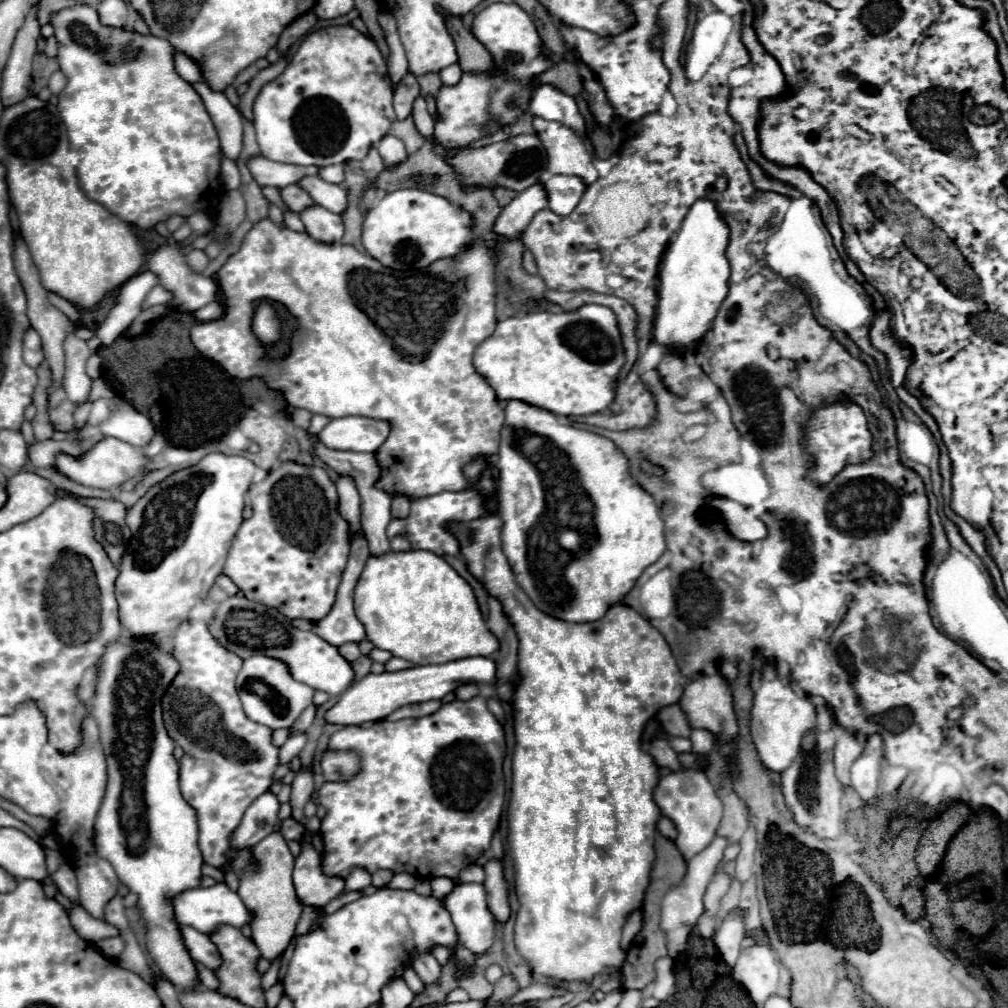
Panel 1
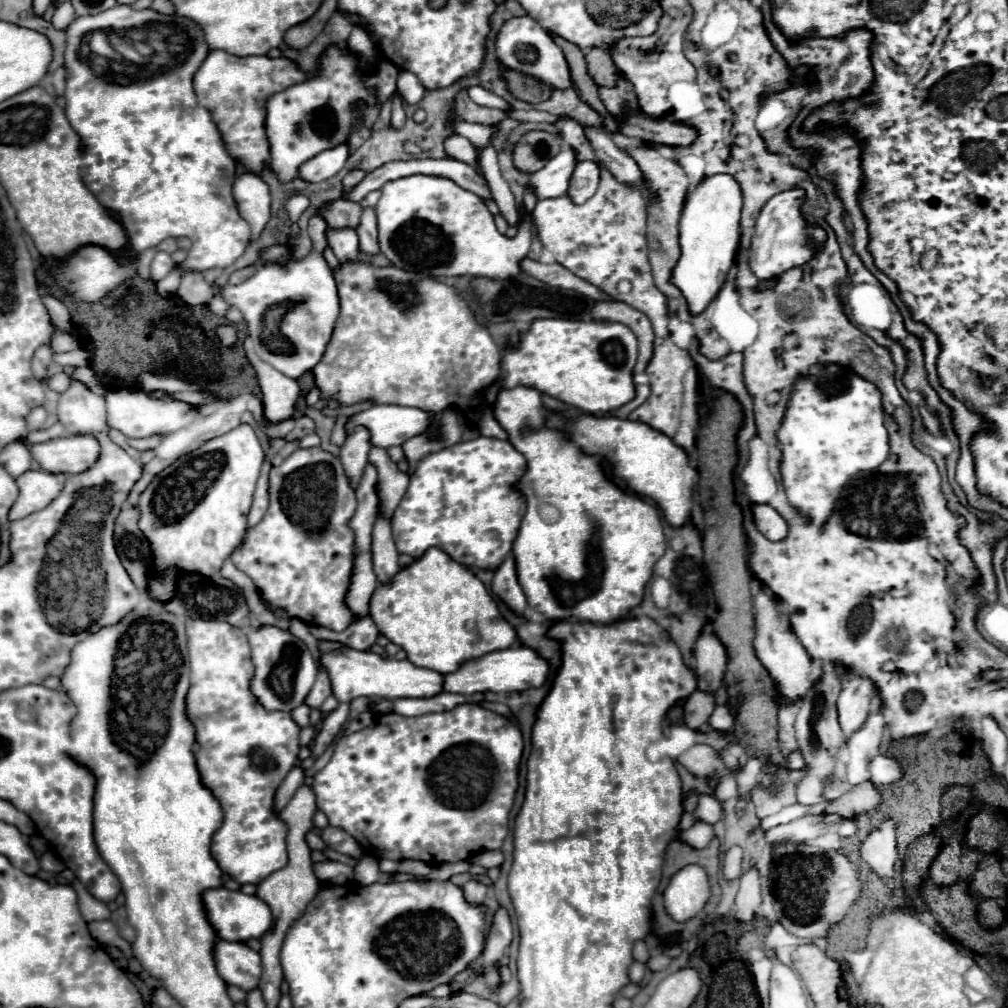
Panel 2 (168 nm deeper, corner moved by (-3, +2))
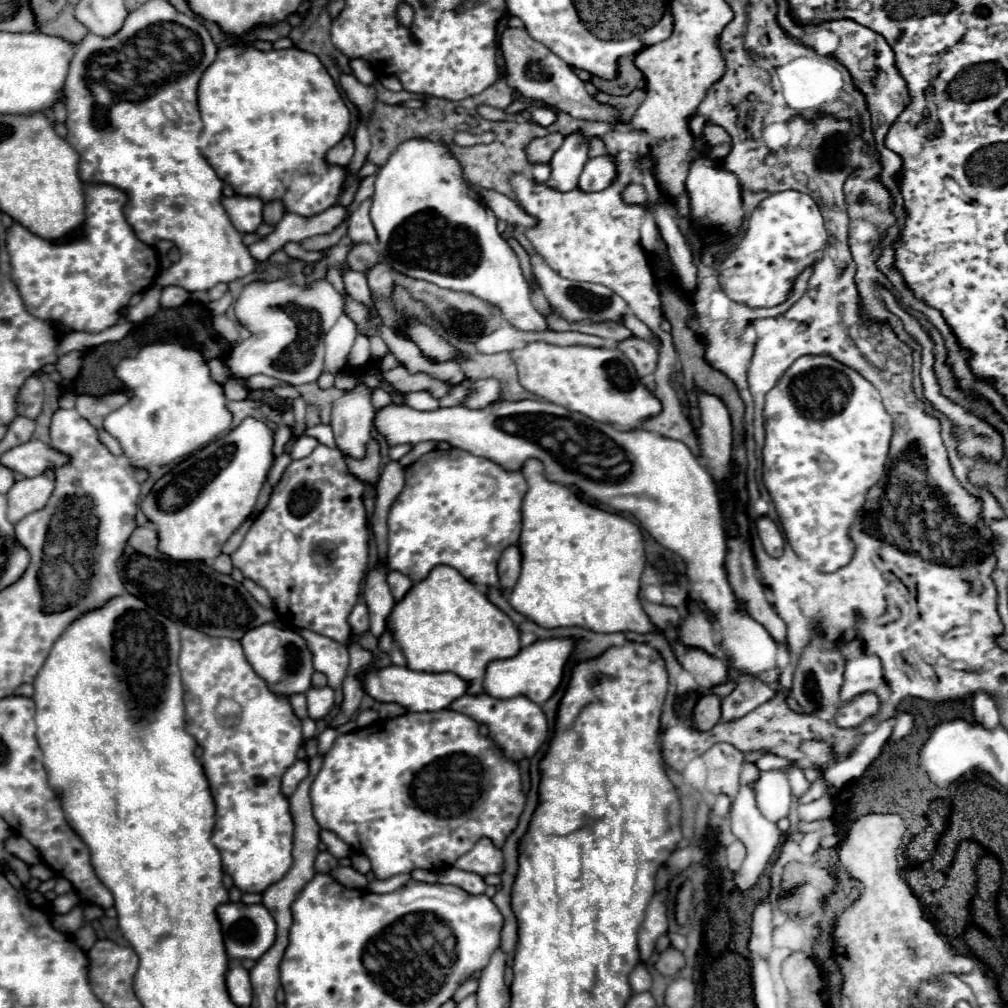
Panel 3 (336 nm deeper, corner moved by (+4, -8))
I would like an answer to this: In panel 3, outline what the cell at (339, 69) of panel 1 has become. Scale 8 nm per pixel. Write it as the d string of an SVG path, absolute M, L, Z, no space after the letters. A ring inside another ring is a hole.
M271 200L271 202L265 204L265 210L263 210L265 222L277 224L277 222L283 218L283 214L285 214L285 206L283 206L281 200Z

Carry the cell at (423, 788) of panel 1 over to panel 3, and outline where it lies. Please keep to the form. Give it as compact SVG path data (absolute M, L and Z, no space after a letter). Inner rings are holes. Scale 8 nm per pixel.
M453 710L421 712L421 714L407 712L405 716L399 716L399 718L393 718L393 720L377 720L367 728L357 728L353 732L341 734L341 736L337 736L331 750L325 754L319 776L315 776L315 780L311 784L311 802L313 802L315 820L321 828L335 832L355 852L365 854L371 862L371 868L373 868L375 876L381 878L381 880L403 874L403 872L411 872L415 868L441 872L441 870L453 866L455 860L459 856L463 856L465 852L469 852L475 846L475 842L481 840L481 838L489 838L495 844L495 848L501 848L505 838L509 836L509 832L517 826L517 820L519 820L519 816L523 812L523 806L525 806L525 792L523 792L521 770L519 770L517 762L503 756L499 750L487 750L487 748L491 748L491 744L493 742L491 742L489 736L479 734L479 724L475 720L471 720L465 714L453 712Z

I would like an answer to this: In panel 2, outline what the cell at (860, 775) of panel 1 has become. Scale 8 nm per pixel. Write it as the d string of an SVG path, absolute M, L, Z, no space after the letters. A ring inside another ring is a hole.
M880 710L870 712L864 726L846 740L840 758L846 766L846 780L850 784L862 784L870 778L868 762L880 752L880 738L884 732L884 724L886 722Z

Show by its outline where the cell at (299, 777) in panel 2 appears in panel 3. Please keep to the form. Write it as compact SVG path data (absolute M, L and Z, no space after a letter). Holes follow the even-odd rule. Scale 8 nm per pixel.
M297 760L285 774L283 774L283 780L281 780L281 792L285 798L289 798L295 788L299 786L299 782L309 774L309 766L305 760Z

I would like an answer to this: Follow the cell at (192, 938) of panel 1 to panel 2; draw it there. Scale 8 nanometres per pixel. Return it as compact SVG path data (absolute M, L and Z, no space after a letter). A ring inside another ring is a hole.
M218 940L214 948L214 958L220 976L228 984L238 986L244 992L250 992L258 986L258 978L262 974L260 954L250 950L246 944Z

